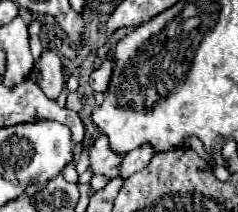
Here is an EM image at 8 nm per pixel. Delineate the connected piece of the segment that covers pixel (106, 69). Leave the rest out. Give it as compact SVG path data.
M108 57L100 63L98 69L92 71L90 75L90 87L92 91L100 91L100 93L106 93L108 91L108 83L110 83L110 77L112 77L112 71L114 71L114 59Z

